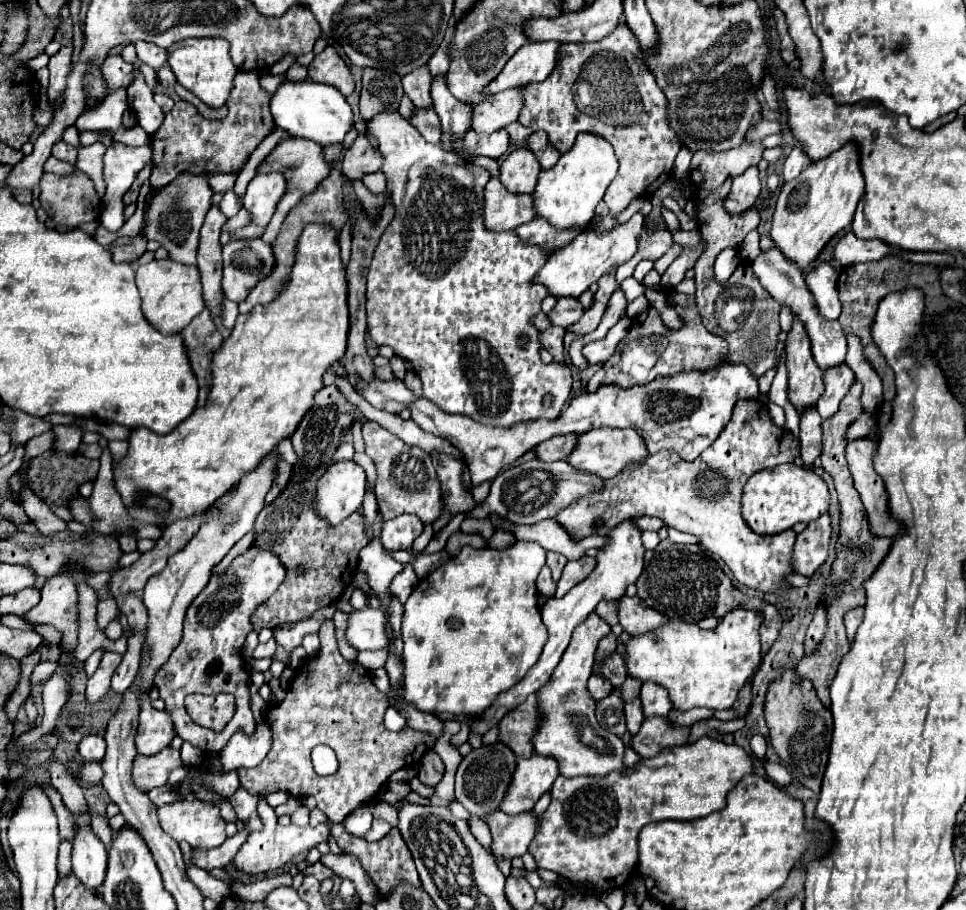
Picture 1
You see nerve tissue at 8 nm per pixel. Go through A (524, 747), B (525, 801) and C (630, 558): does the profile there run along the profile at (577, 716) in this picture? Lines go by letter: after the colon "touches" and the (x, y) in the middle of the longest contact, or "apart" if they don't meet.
A: touches (536, 724)
B: touches (550, 758)
C: touches (563, 652)

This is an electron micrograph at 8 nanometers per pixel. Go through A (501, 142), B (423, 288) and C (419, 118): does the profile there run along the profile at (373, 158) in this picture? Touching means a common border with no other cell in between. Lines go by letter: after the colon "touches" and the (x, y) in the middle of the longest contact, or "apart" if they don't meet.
A: apart
B: touches (382, 158)
C: apart

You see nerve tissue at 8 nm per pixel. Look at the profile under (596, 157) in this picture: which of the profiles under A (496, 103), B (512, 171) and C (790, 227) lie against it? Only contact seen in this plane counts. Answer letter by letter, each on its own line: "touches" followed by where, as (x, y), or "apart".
A: apart
B: touches (536, 181)
C: apart

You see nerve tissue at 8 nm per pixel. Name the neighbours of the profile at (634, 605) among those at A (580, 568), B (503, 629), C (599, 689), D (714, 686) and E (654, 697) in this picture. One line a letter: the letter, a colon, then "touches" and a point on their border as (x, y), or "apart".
A: apart
B: apart
C: apart
D: touches (650, 629)
E: apart

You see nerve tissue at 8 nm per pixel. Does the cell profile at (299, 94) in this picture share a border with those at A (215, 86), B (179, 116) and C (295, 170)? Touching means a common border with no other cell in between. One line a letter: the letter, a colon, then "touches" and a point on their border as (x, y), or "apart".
A: apart
B: touches (270, 112)
C: touches (307, 139)

